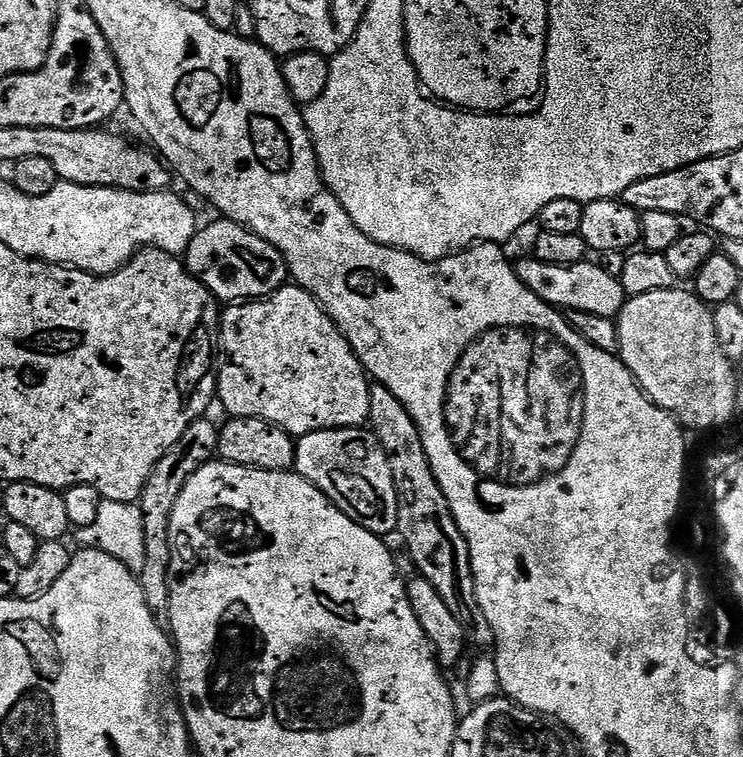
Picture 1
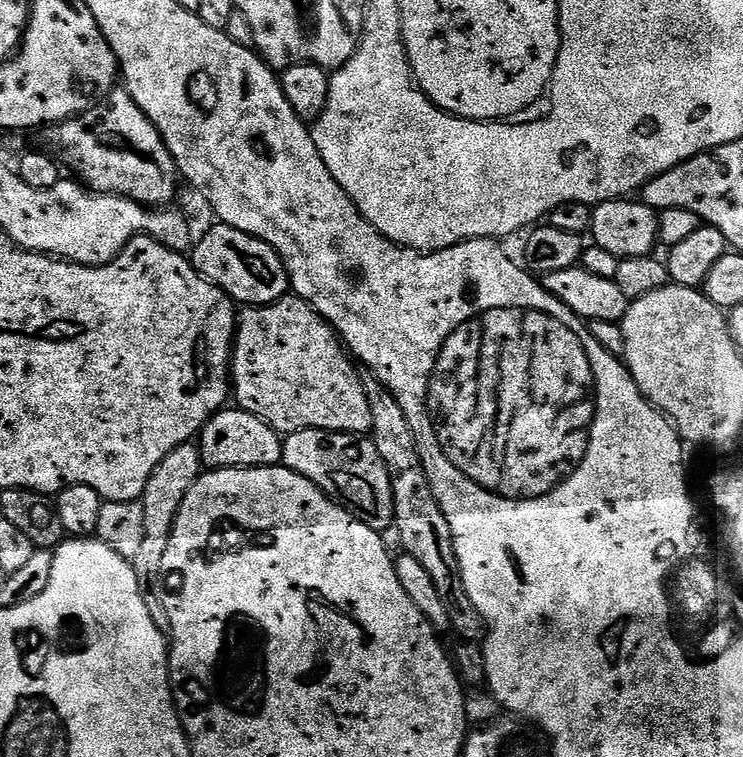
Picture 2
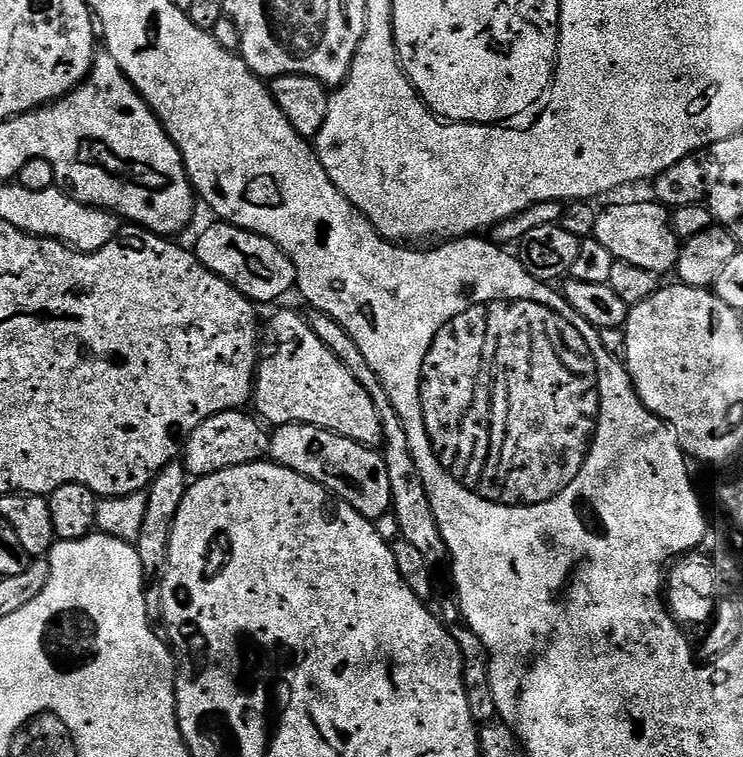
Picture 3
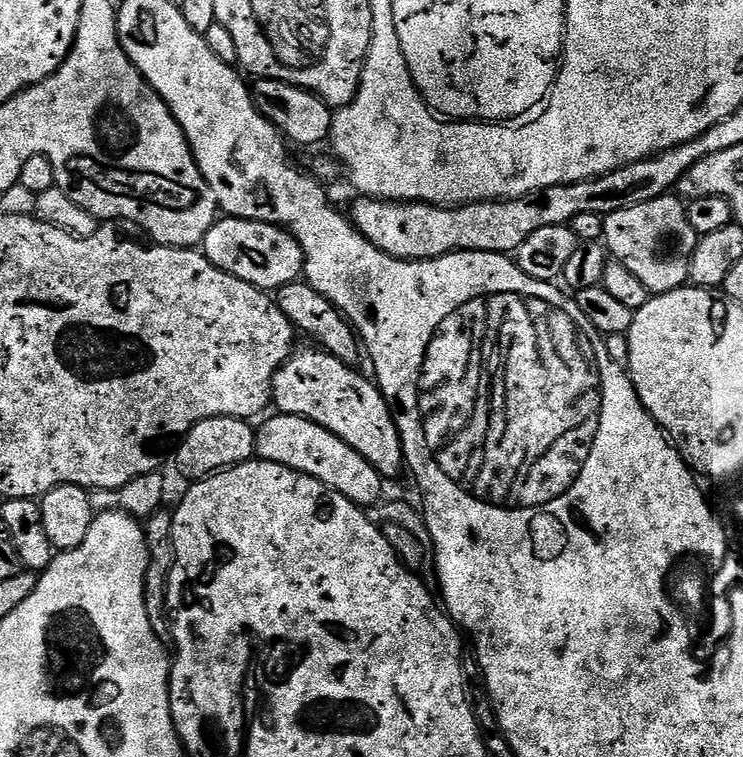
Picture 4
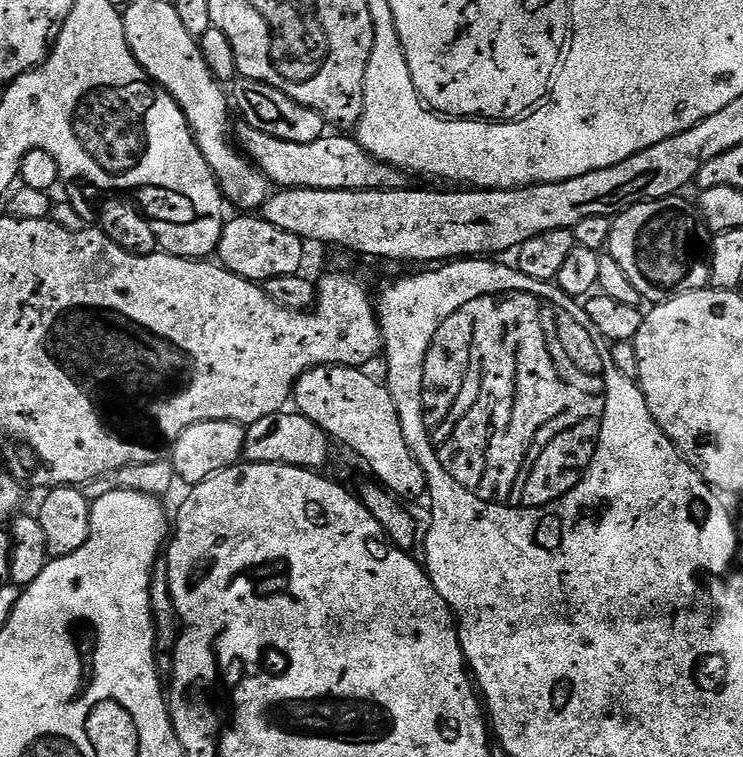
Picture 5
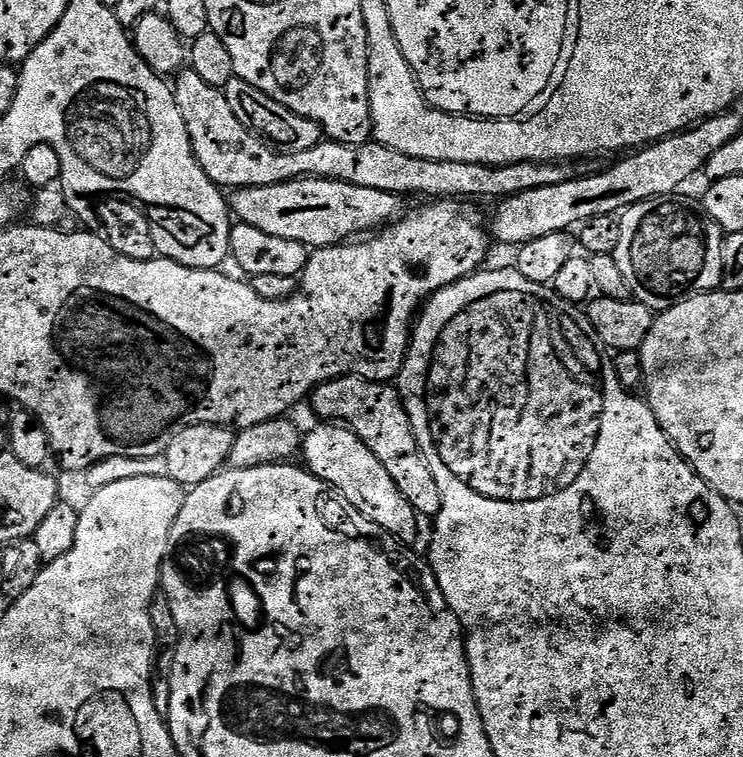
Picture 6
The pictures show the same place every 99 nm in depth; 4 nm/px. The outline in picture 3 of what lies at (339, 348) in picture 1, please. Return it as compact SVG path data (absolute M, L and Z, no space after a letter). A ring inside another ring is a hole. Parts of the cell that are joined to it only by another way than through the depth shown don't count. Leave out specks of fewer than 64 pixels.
M278 313L272 320L272 340L276 349L259 361L254 385L255 411L269 425L309 424L368 448L379 449L383 445L382 422L370 394L366 394L358 378L338 362L335 354L318 342L303 315Z

